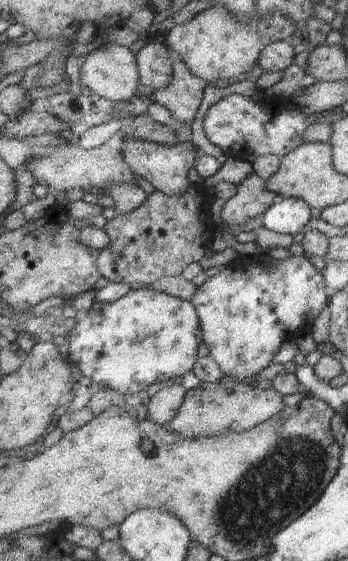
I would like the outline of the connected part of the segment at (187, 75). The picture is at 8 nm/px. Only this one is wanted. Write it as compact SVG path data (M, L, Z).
M179 59L174 62L175 77L169 86L154 90L151 93L151 102L165 106L174 119L177 126L193 124L193 118L199 112L199 106L203 102L203 90L208 82L195 76L190 66Z

